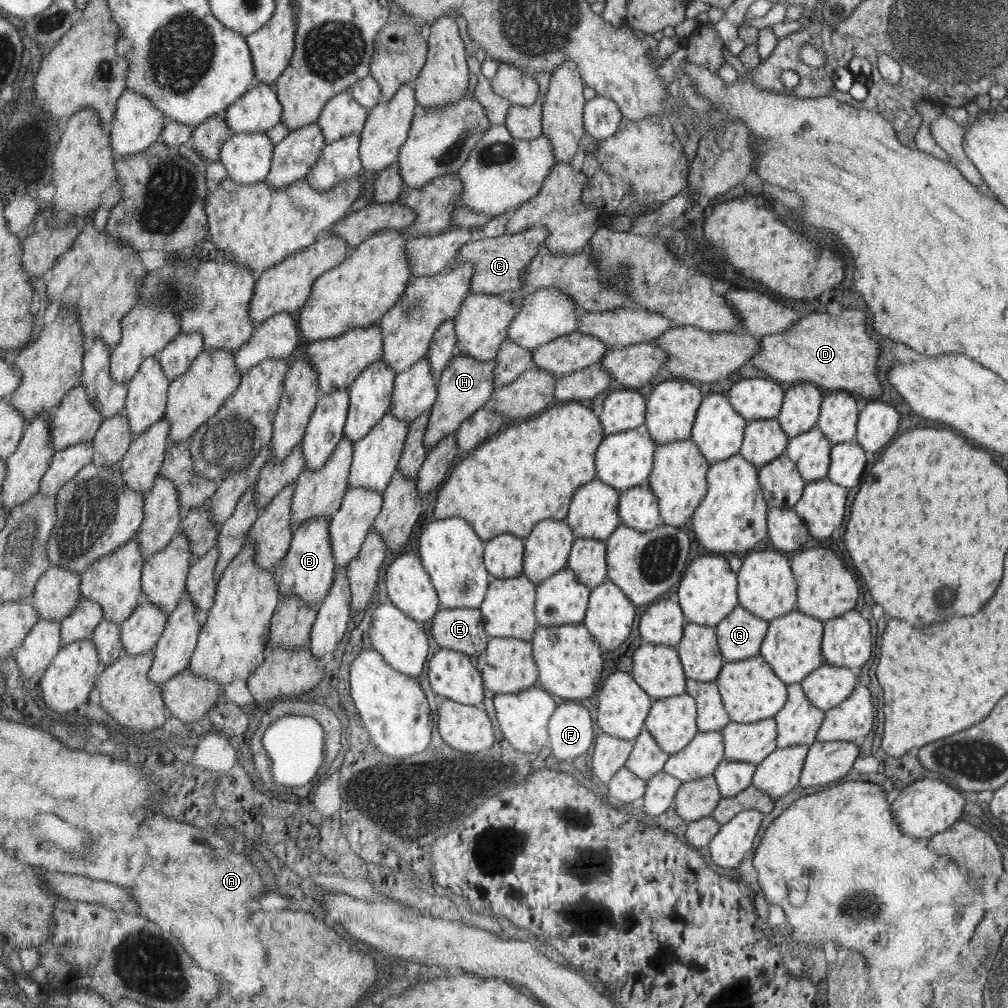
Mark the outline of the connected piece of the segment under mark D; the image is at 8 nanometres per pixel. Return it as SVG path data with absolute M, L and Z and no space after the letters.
M857 309L806 312L786 332L761 337L761 350L750 362L778 381L819 384L833 392L844 390L876 399L884 394L876 367L882 346L872 338L868 321L868 313Z

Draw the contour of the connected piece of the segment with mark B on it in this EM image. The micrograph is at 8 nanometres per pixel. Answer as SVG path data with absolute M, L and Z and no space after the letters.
M314 517L295 528L292 544L285 558L274 568L277 583L281 584L281 573L285 577L281 590L283 597L298 595L307 605L319 608L328 596L333 584L333 575L337 568L334 562L332 534L329 529L331 517Z

